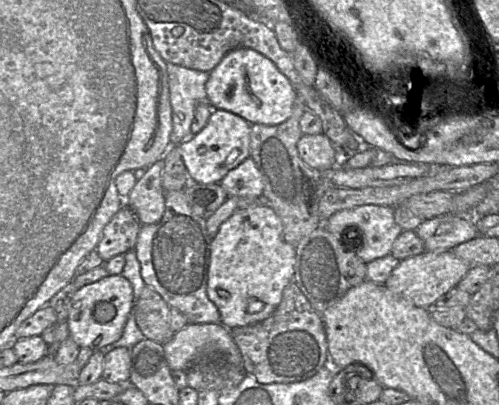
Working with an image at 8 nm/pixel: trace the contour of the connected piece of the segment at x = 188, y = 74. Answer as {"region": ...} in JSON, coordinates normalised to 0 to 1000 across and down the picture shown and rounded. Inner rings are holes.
{"region":[[[333,158],[345,272],[343,358],[359,358],[383,333],[381,314],[397,254],[419,254],[411,210],[419,178]]]}

